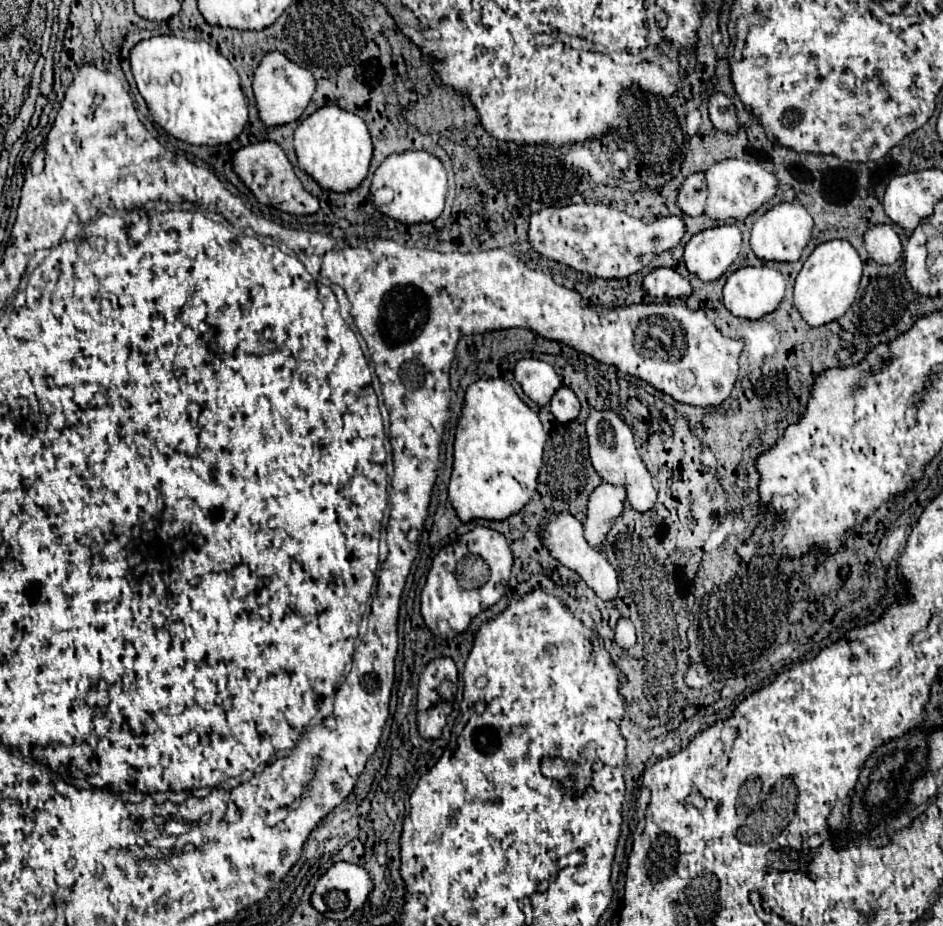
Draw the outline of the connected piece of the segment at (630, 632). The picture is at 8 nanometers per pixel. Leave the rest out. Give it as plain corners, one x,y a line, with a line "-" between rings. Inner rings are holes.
620,618
616,624
616,642
626,650
636,644
636,628
630,618

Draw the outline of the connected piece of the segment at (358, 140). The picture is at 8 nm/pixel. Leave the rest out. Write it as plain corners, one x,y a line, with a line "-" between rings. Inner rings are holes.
326,104
304,118
294,132
294,150
300,168
308,172
322,188
334,192
350,192
368,176
372,160
372,136
366,120
346,112
336,104

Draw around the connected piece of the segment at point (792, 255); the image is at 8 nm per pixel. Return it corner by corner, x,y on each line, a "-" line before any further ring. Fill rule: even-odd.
782,202
772,206
768,212
764,212
752,228
750,236
750,248
760,260
774,260
774,262
798,262
804,246
808,244
812,234
812,216
804,206

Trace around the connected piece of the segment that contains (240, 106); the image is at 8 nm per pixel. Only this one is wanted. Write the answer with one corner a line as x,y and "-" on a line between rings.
154,36
138,42
130,52
132,74
136,78
138,90
148,104
148,110
170,136
188,142
188,144
204,144
204,146
220,146
236,140
244,126
248,124
248,100
240,86
240,76
234,66
206,40
186,40
176,36

